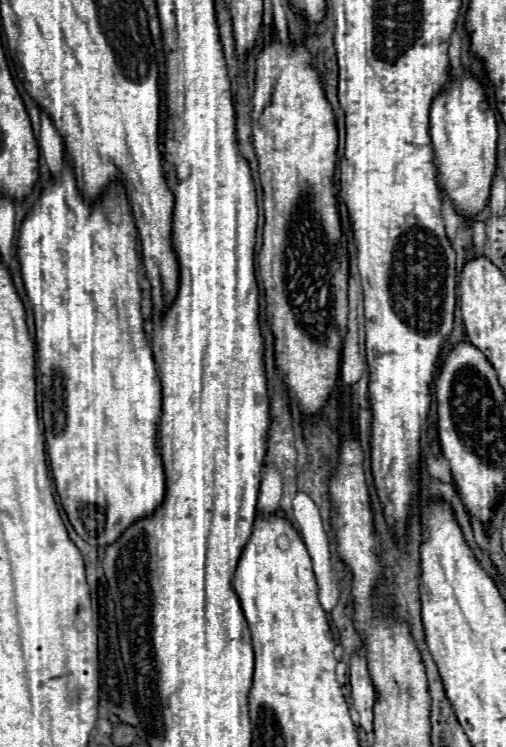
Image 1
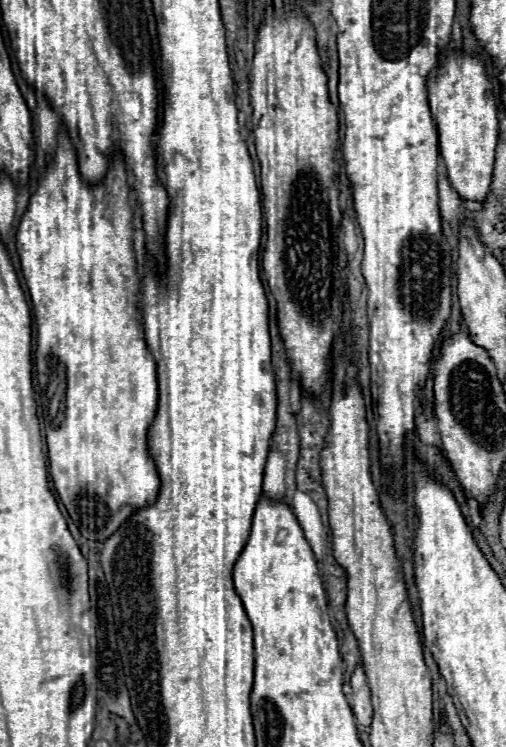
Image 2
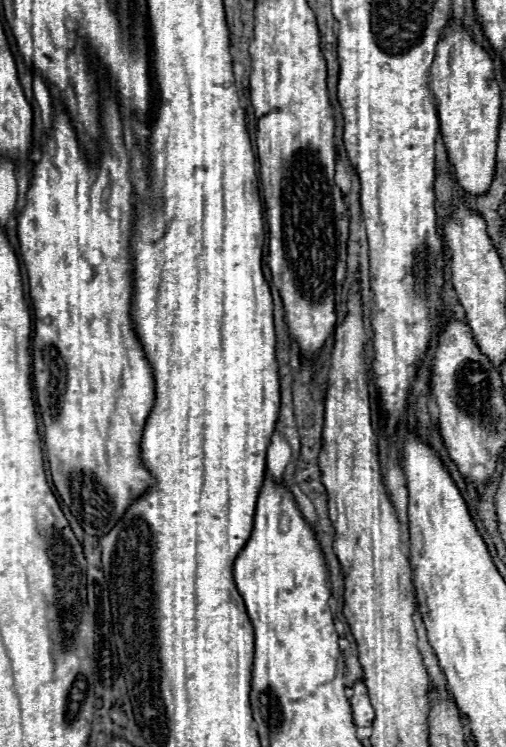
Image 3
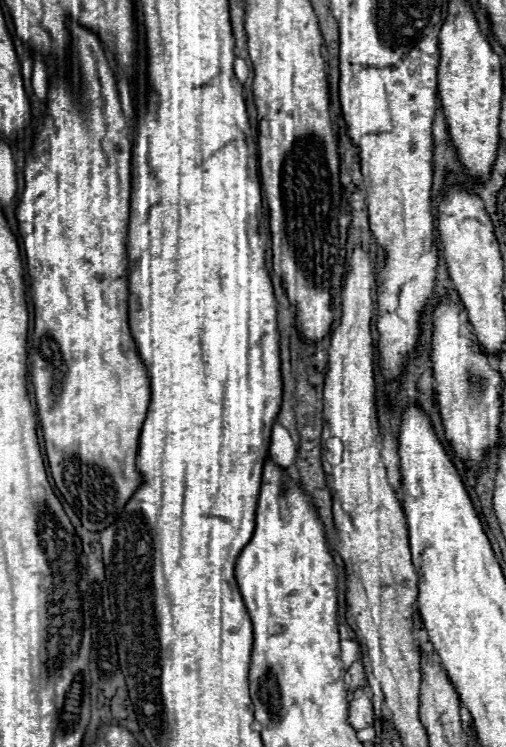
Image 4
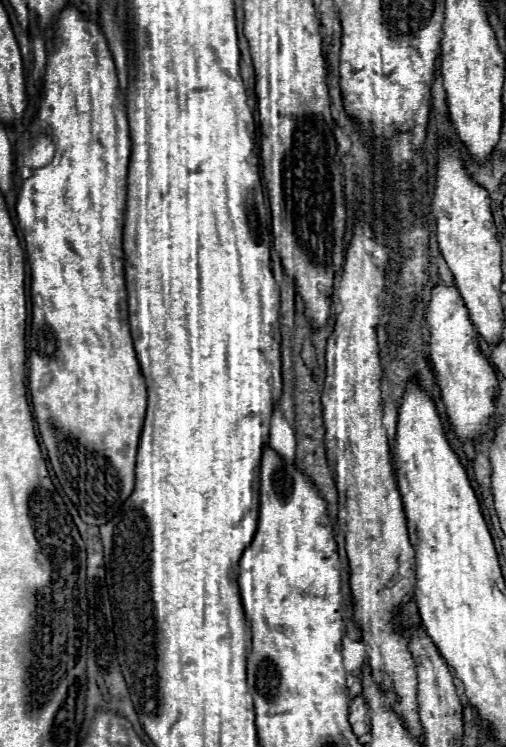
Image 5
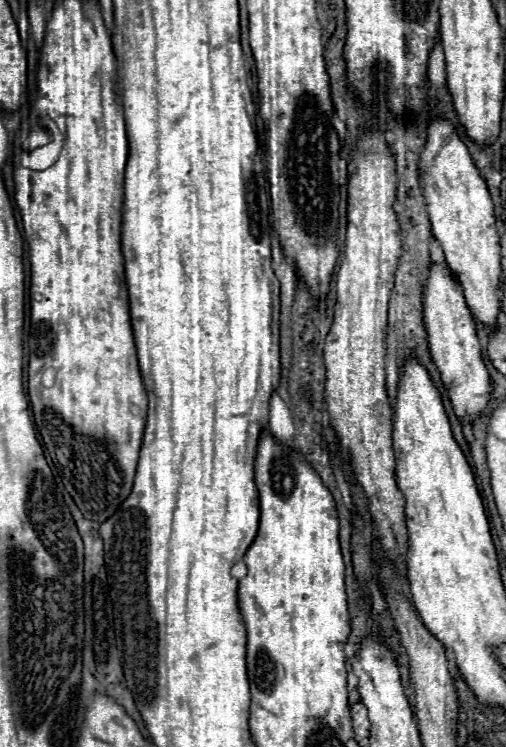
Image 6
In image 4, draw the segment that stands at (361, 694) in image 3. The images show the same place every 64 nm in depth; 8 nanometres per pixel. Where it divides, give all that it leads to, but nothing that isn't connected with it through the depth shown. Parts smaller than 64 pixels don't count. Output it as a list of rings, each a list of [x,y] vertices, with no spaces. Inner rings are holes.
[[[358,688],[354,692],[354,698],[350,702],[350,724],[356,730],[368,728],[374,724],[374,710],[372,710],[372,702],[366,694],[364,688]]]

